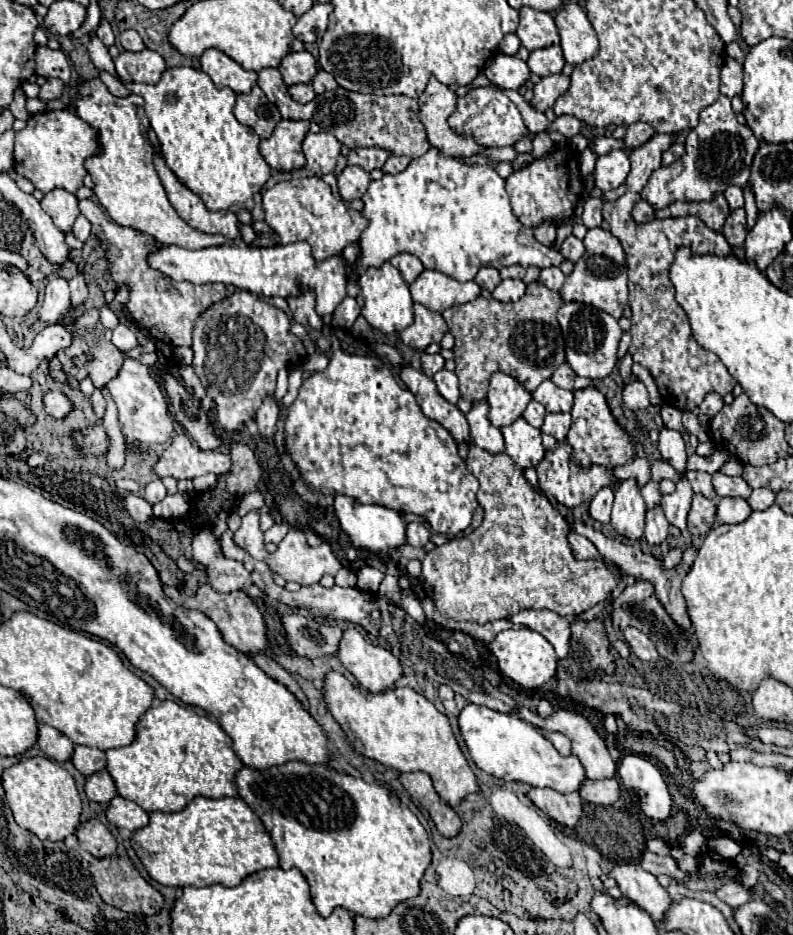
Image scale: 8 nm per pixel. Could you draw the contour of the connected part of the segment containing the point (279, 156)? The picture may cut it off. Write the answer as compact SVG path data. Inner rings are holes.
M282 119L272 137L260 143L260 155L264 161L278 171L292 171L304 167L306 159L302 153L302 141L308 133L308 121Z

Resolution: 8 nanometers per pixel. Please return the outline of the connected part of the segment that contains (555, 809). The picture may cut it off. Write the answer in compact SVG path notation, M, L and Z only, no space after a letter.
M534 787L534 789L530 789L528 799L538 809L542 809L550 819L554 819L556 823L560 823L564 827L576 827L582 817L582 811L584 811L584 801L578 793L560 795L558 791L552 791L552 789Z

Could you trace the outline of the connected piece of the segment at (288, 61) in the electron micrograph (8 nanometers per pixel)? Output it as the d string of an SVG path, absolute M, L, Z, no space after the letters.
M308 51L288 53L278 65L278 71L282 73L282 79L286 85L310 83L312 75L316 75L316 69L318 69L316 59Z

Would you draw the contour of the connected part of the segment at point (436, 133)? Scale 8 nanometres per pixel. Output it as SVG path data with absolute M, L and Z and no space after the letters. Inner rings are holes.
M430 79L424 93L420 95L420 121L426 127L426 135L432 147L438 147L450 157L472 157L472 155L484 155L486 147L472 139L470 135L462 135L450 129L448 117L456 111L456 93L436 81Z

